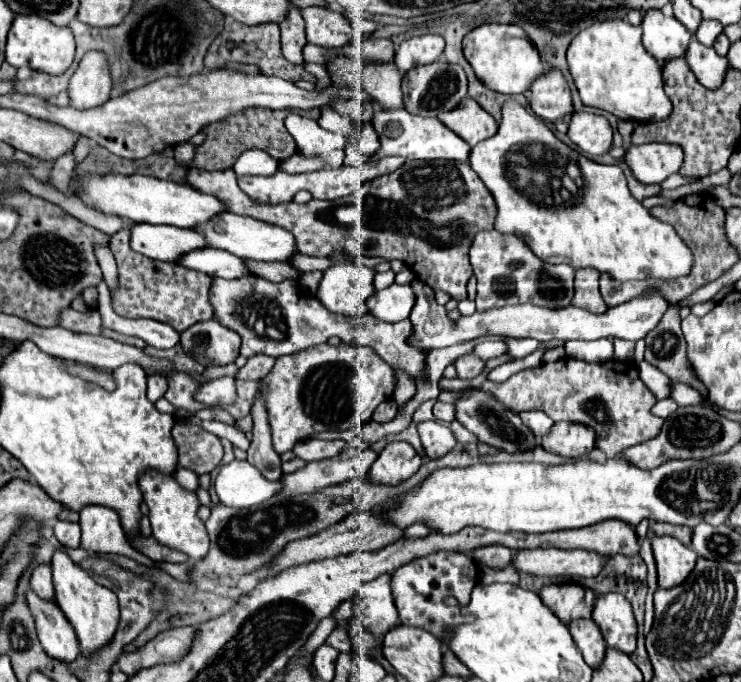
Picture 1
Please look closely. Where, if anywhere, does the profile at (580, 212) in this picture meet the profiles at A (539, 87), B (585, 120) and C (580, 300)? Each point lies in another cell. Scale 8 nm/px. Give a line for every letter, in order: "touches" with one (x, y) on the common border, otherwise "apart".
A: touches (537, 115)
B: touches (587, 155)
C: touches (589, 268)

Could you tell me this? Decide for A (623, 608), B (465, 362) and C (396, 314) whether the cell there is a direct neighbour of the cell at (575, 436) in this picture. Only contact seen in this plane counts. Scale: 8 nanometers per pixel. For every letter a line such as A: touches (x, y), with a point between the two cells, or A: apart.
A: apart
B: apart
C: apart

